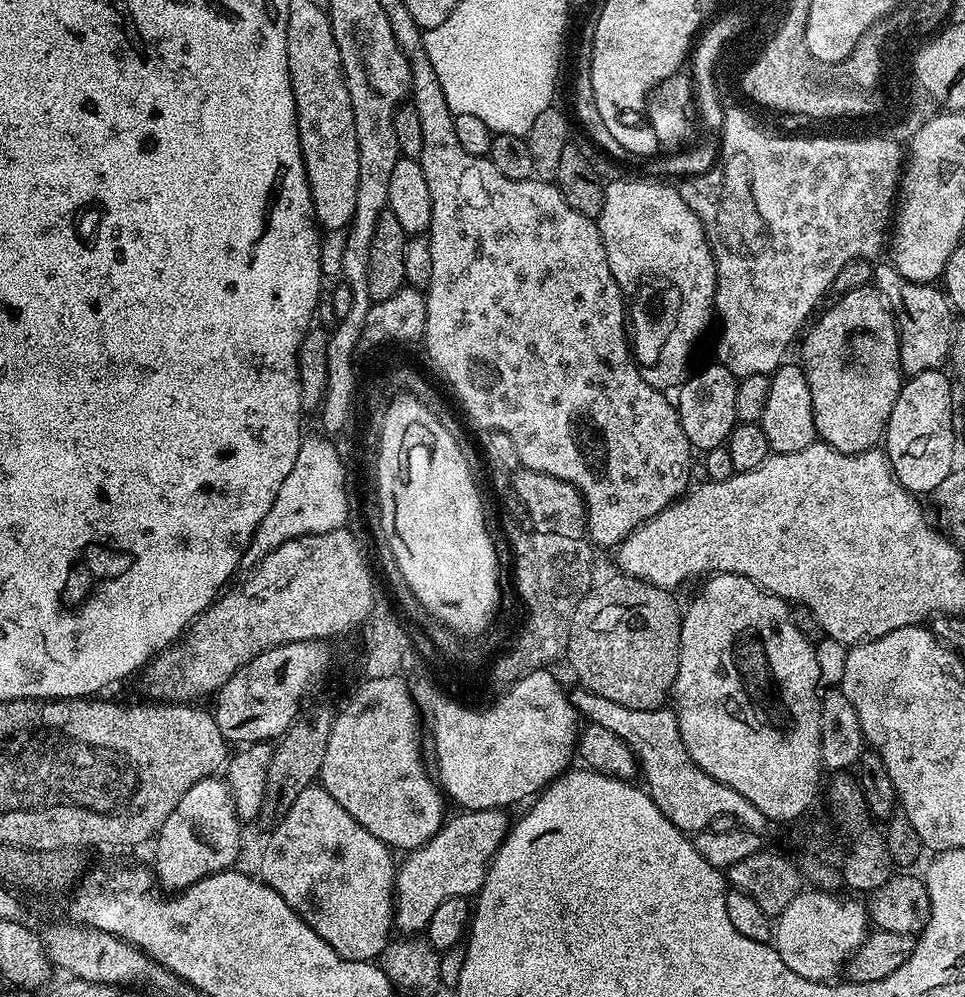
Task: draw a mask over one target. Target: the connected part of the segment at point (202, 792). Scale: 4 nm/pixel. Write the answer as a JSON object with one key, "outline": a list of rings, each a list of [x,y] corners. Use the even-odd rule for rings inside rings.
{"outline":[[[216,776],[200,779],[182,794],[178,806],[170,810],[170,818],[162,822],[154,837],[156,864],[154,880],[165,893],[179,894],[207,876],[231,869],[240,852],[240,827],[236,802],[227,783]]]}

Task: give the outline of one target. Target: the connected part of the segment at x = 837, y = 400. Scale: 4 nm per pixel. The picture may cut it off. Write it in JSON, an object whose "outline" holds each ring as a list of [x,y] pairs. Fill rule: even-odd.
{"outline":[[[871,283],[837,296],[832,302],[824,313],[821,311],[811,321],[810,327],[803,333],[802,367],[806,382],[810,382],[810,402],[814,410],[817,437],[842,454],[856,456],[859,452],[873,451],[883,441],[884,431],[890,422],[890,410],[894,410],[894,402],[898,402],[900,388],[906,379],[900,366],[900,335],[892,309]]]}

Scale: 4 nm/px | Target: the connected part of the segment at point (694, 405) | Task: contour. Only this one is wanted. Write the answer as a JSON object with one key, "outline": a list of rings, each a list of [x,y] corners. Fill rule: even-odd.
{"outline":[[[712,362],[709,368],[701,372],[693,371],[688,379],[680,385],[675,397],[676,413],[680,416],[682,430],[686,430],[686,438],[692,443],[693,449],[701,453],[711,448],[723,448],[727,445],[728,435],[737,426],[734,398],[738,395],[738,378],[726,366]]]}

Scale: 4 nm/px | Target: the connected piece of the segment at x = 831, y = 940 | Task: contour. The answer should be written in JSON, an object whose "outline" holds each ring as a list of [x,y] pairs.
{"outline":[[[802,890],[774,920],[776,953],[798,974],[807,980],[831,981],[849,958],[860,949],[870,931],[867,907],[856,900],[839,900],[828,890]]]}

